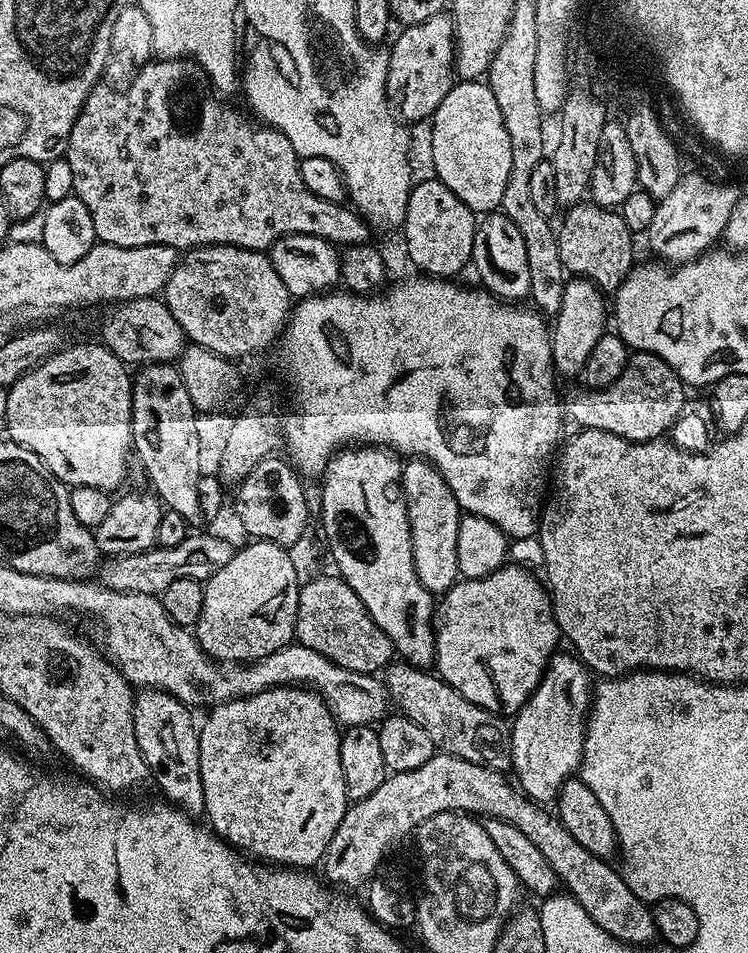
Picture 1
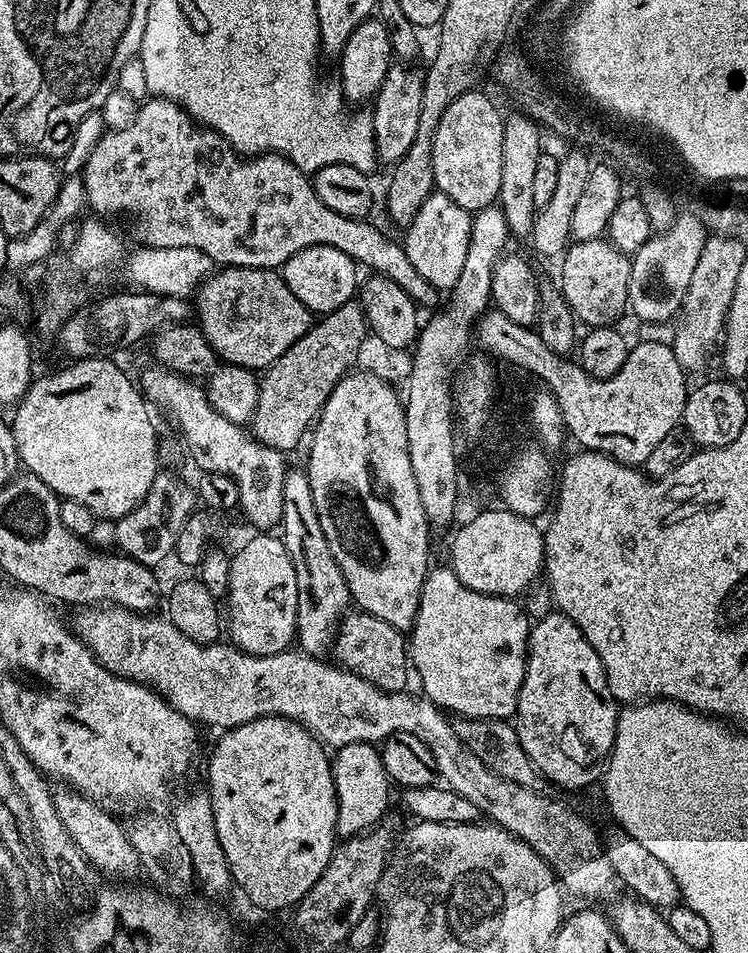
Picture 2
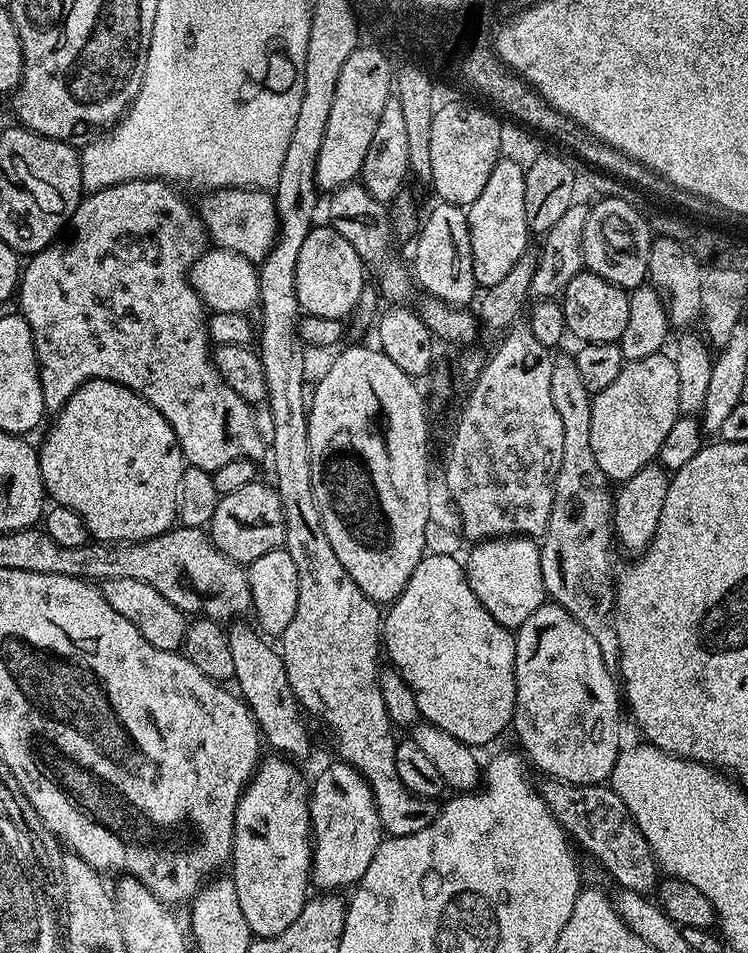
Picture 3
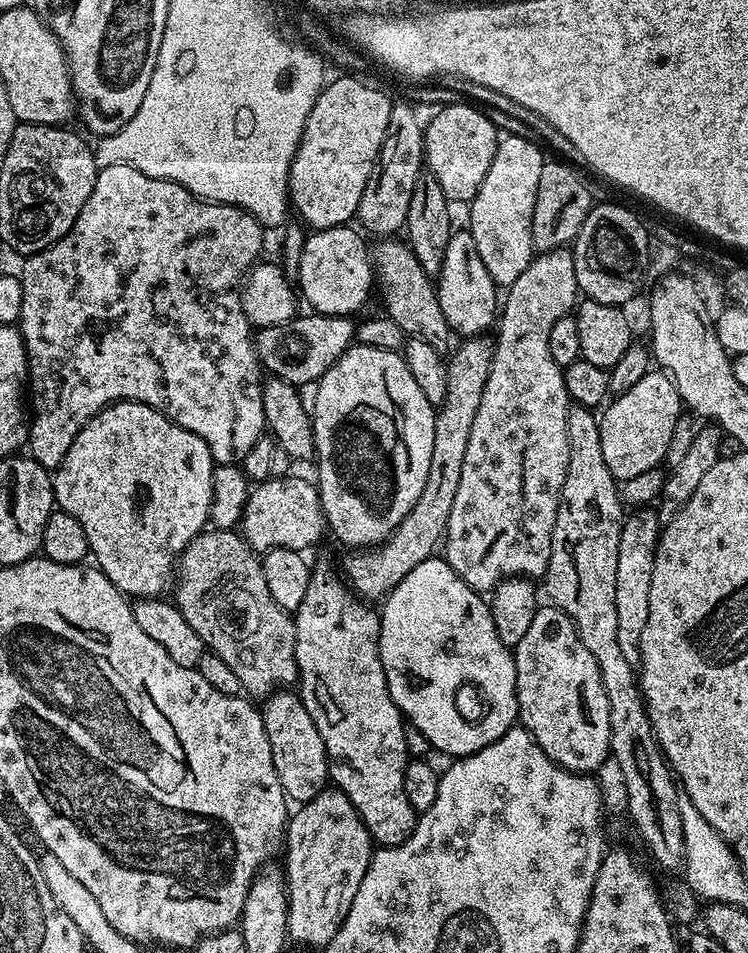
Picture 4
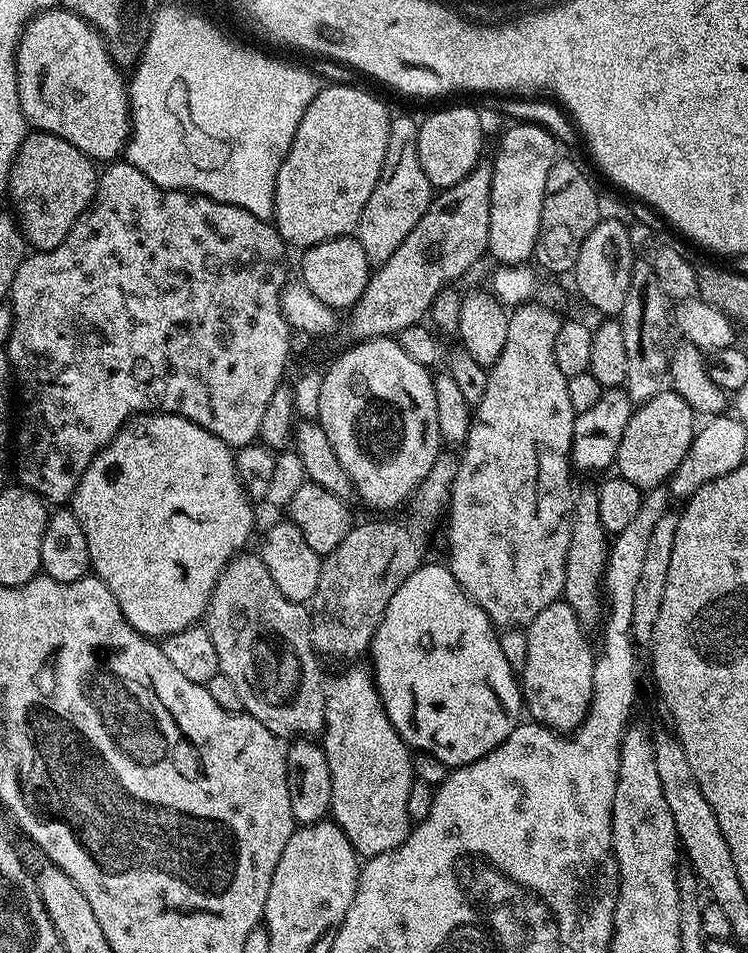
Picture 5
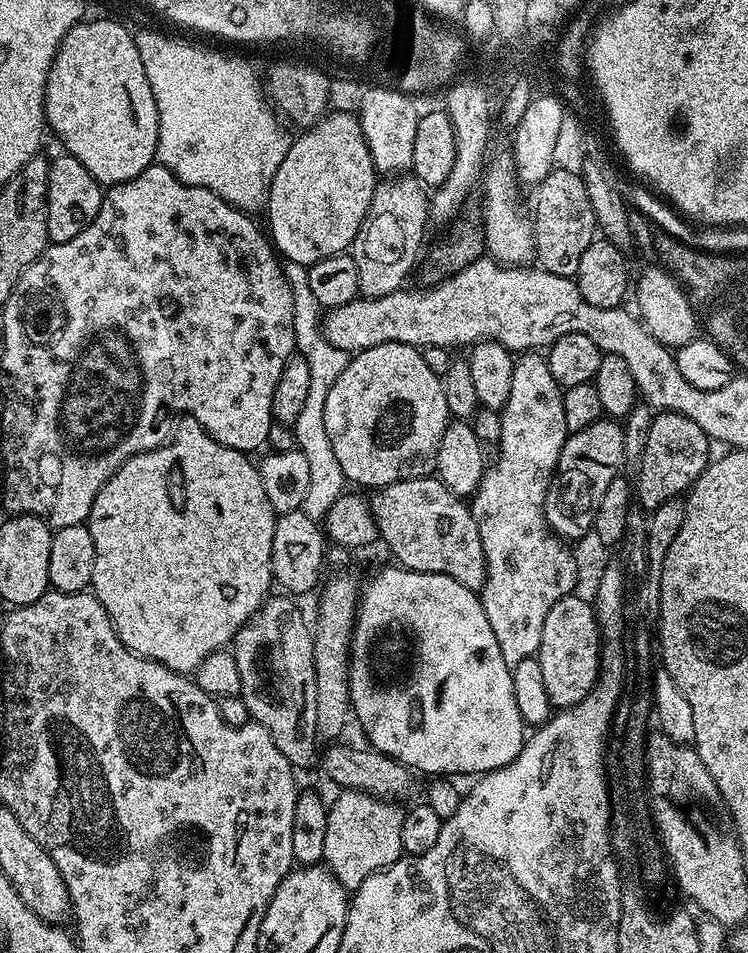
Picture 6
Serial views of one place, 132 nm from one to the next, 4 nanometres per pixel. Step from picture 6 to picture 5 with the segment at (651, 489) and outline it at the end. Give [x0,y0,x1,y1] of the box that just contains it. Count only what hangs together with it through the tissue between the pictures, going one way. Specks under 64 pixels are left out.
[614,390,694,490]

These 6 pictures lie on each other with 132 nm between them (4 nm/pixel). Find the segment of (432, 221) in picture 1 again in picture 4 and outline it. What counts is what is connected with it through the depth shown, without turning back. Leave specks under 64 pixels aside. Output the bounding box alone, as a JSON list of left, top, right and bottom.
[436,231,498,338]

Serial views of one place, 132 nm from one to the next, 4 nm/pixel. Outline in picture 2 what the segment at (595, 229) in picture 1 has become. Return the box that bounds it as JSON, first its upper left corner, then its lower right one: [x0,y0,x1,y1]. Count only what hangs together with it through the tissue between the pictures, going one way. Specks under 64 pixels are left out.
[558,240,632,328]

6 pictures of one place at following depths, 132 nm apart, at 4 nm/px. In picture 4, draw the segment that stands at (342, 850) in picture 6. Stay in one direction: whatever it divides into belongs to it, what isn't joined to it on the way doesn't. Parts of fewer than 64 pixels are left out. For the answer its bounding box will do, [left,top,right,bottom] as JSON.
[294,567,418,846]

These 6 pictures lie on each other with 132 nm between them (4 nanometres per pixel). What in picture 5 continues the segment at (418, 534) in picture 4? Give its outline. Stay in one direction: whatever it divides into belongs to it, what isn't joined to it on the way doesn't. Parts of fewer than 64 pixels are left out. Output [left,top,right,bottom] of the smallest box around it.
[308,451,460,661]

